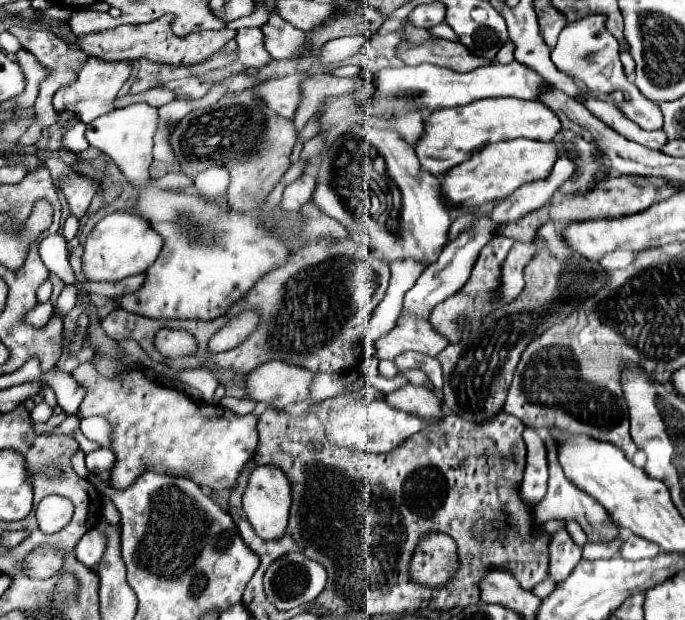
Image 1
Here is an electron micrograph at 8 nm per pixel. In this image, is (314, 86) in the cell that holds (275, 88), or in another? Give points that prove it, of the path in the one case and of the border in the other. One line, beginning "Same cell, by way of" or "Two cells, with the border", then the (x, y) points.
Two cells, with the border (293, 120), (294, 116), (296, 115), (297, 109), (299, 108), (299, 105), (302, 101), (302, 82), (305, 82), (306, 77)

